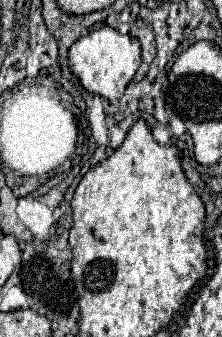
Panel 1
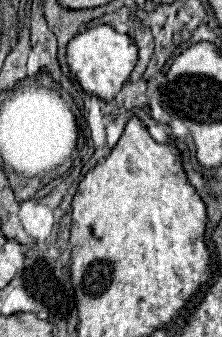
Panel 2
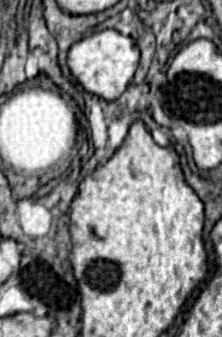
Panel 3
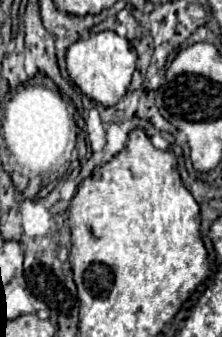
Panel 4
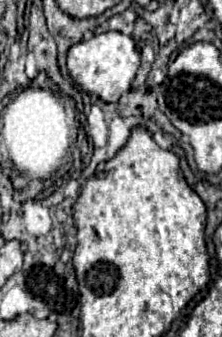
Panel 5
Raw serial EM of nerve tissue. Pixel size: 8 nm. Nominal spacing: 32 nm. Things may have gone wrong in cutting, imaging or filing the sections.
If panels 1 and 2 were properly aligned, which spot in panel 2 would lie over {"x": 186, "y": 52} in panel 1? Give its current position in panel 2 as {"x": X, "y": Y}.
{"x": 185, "y": 53}

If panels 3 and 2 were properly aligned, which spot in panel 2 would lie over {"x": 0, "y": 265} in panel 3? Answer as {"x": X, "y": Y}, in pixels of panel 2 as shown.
{"x": 4, "y": 266}

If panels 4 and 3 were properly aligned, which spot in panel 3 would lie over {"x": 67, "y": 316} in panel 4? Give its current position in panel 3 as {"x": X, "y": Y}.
{"x": 67, "y": 310}

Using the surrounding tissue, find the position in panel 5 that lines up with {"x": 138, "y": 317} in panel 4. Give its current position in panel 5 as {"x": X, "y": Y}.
{"x": 144, "y": 311}

